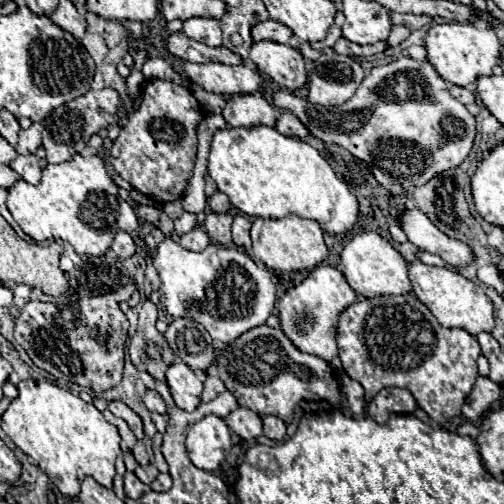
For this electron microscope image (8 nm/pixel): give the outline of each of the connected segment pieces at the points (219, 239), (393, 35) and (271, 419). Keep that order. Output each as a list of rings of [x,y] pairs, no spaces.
[[[208,214],[204,222],[204,230],[208,232],[214,244],[232,246],[232,216],[230,214]]]
[[[396,24],[390,32],[390,38],[388,38],[388,46],[398,46],[400,42],[404,42],[406,38],[410,36],[410,28],[404,26],[404,24]]]
[[[262,416],[262,426],[264,426],[264,436],[270,440],[280,442],[286,436],[286,422],[278,416]]]

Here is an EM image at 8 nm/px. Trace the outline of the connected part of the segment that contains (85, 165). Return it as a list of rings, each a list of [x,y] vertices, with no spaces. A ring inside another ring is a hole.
[[[74,154],[74,158],[66,162],[48,164],[42,168],[42,180],[38,186],[24,180],[14,182],[8,188],[6,204],[12,218],[32,240],[42,242],[50,240],[50,236],[60,238],[78,254],[88,256],[102,256],[118,230],[134,232],[138,228],[134,210],[120,198],[118,186],[108,176],[100,156],[84,158]]]

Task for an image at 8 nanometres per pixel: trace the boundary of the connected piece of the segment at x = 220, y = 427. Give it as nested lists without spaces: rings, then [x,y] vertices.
[[[204,416],[192,424],[186,434],[186,450],[192,464],[200,470],[220,470],[226,454],[232,448],[232,438],[226,422],[218,416]]]

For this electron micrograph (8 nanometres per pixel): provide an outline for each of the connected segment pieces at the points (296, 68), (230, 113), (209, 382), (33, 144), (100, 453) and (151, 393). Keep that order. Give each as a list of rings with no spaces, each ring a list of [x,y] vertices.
[[[256,42],[250,48],[250,60],[260,74],[266,74],[288,90],[298,90],[306,84],[304,60],[298,50],[278,42]]]
[[[256,92],[256,94],[234,94],[228,100],[226,108],[222,110],[222,116],[234,128],[236,126],[250,128],[252,124],[274,126],[278,112],[272,104],[264,100],[260,92]]]
[[[208,374],[206,380],[204,380],[204,392],[202,392],[200,400],[202,400],[202,402],[210,402],[210,400],[214,400],[218,394],[222,394],[224,390],[226,390],[226,388],[224,388],[222,380],[220,380],[216,374]]]
[[[34,122],[28,130],[22,130],[18,144],[16,144],[16,152],[18,154],[36,154],[36,148],[42,144],[40,130],[42,130],[42,126],[38,122]]]
[[[30,378],[18,384],[18,392],[18,398],[12,400],[2,416],[2,430],[30,462],[42,468],[66,498],[80,496],[84,476],[92,476],[104,488],[112,488],[116,476],[114,462],[120,452],[120,434],[116,426],[108,424],[94,404],[84,402],[80,396],[56,384],[34,382]]]
[[[148,390],[144,396],[144,404],[150,412],[158,412],[158,414],[166,414],[166,404],[160,398],[160,394],[156,390]]]

